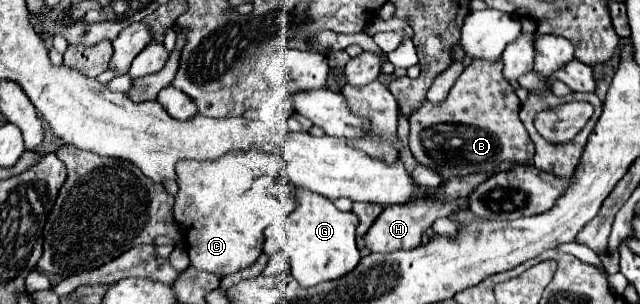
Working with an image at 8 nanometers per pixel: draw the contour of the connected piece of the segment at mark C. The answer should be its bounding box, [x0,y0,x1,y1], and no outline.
[173,150,295,276]

